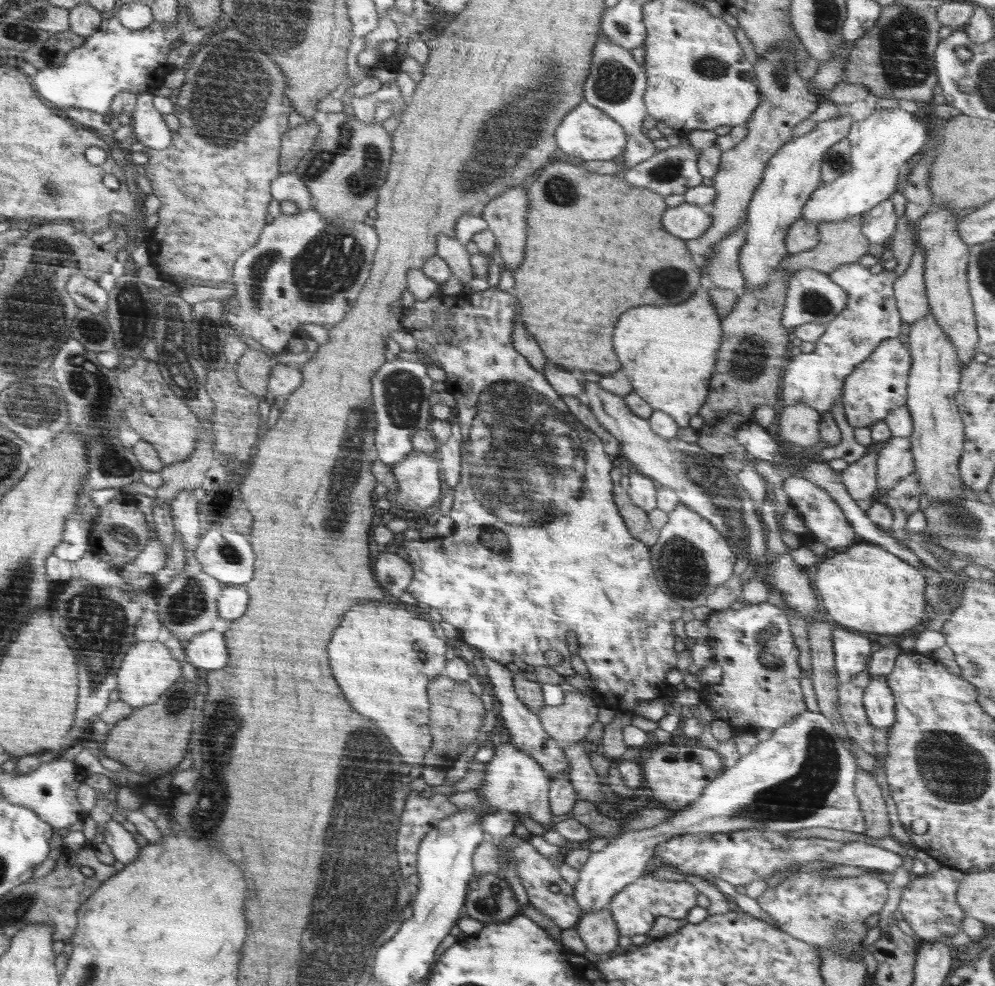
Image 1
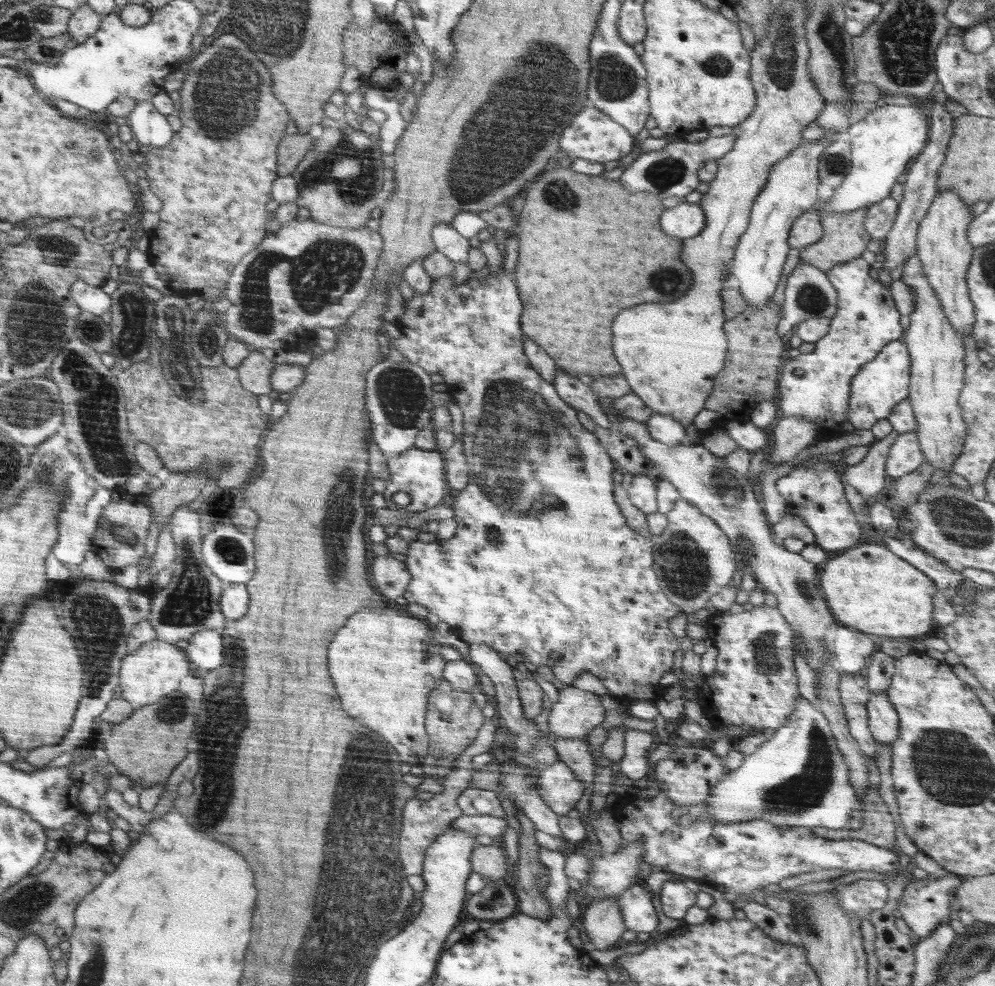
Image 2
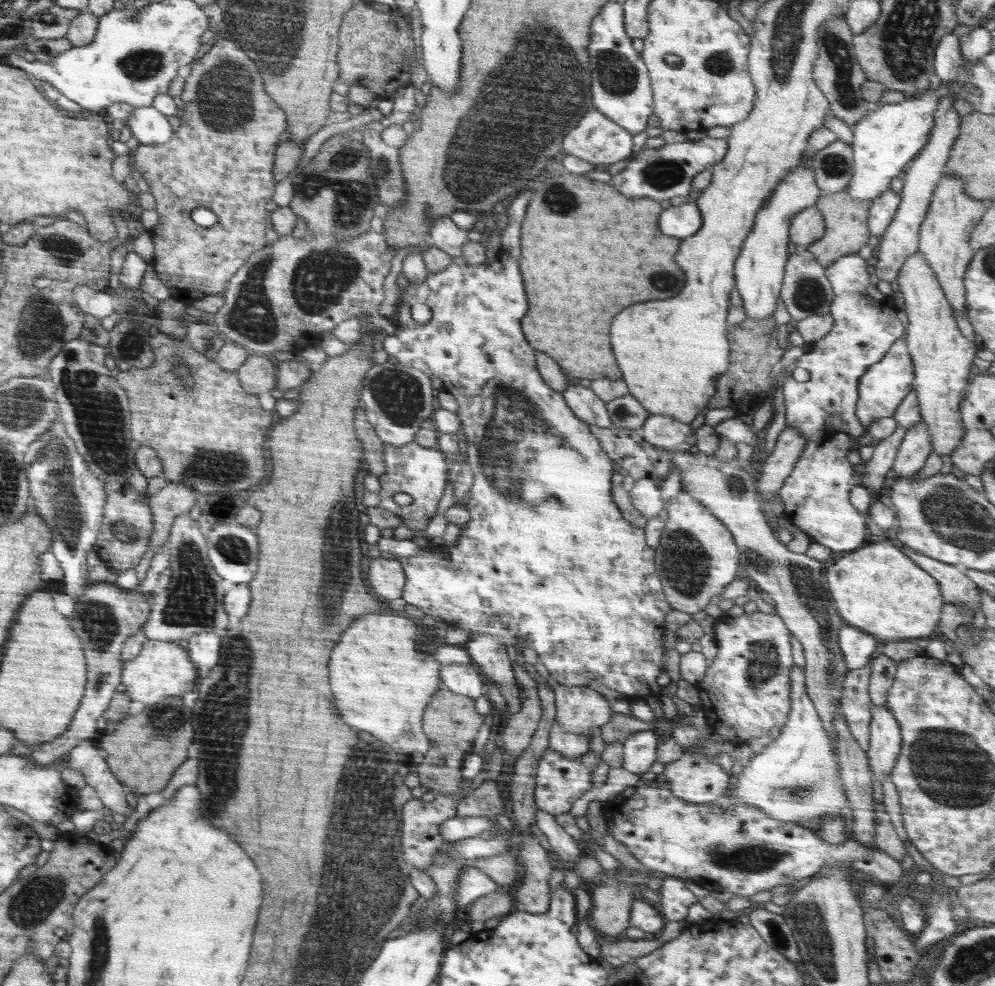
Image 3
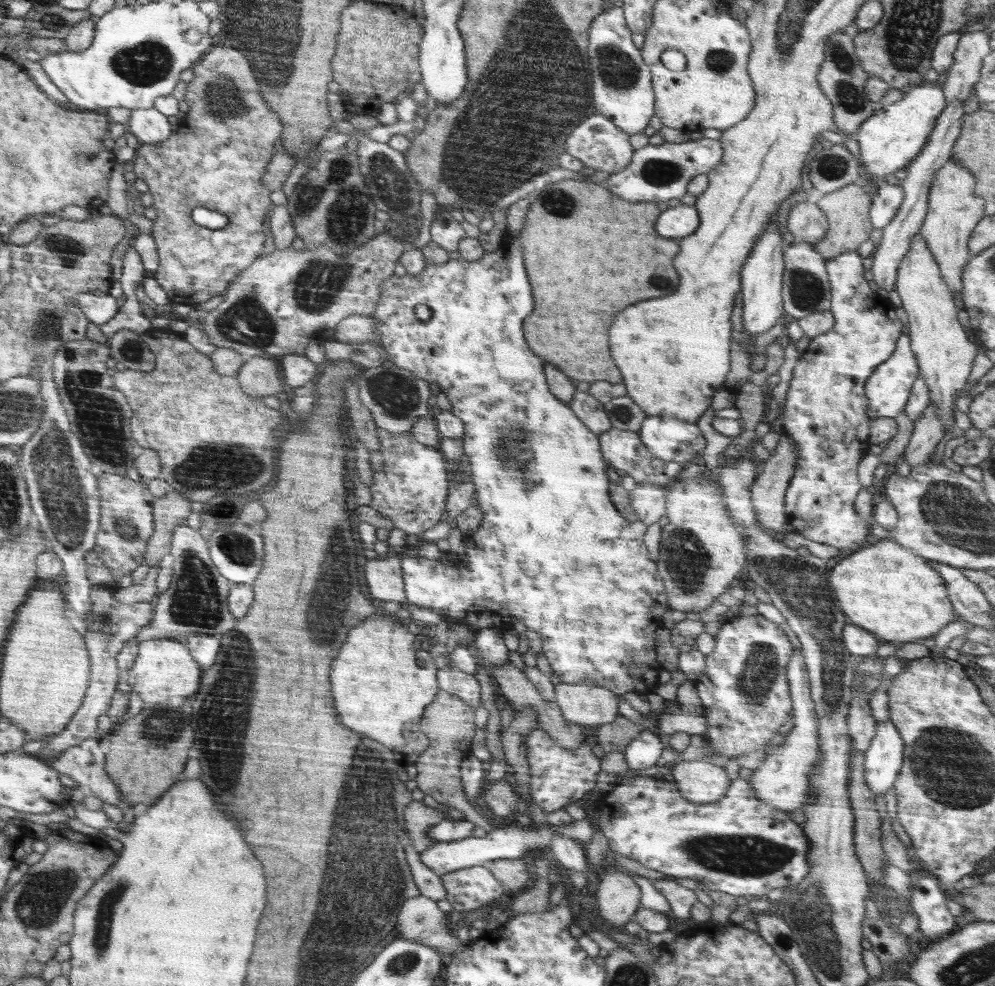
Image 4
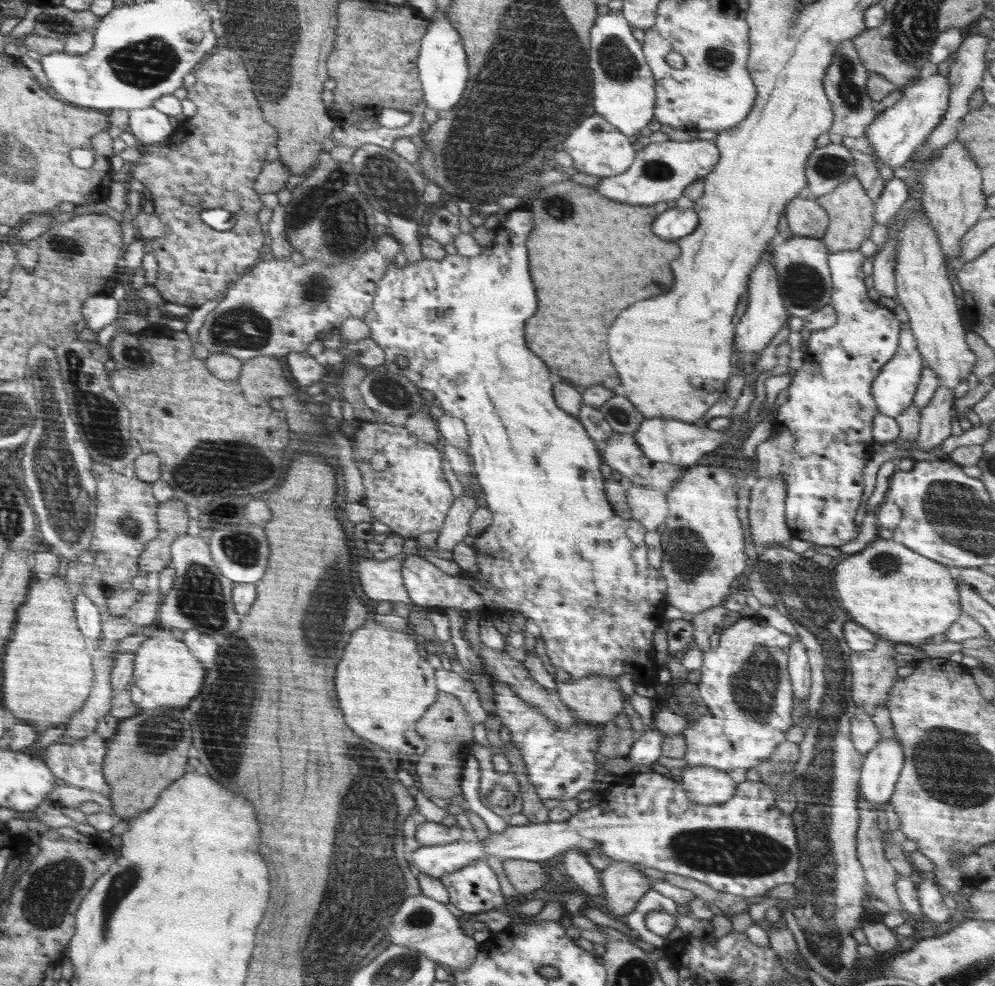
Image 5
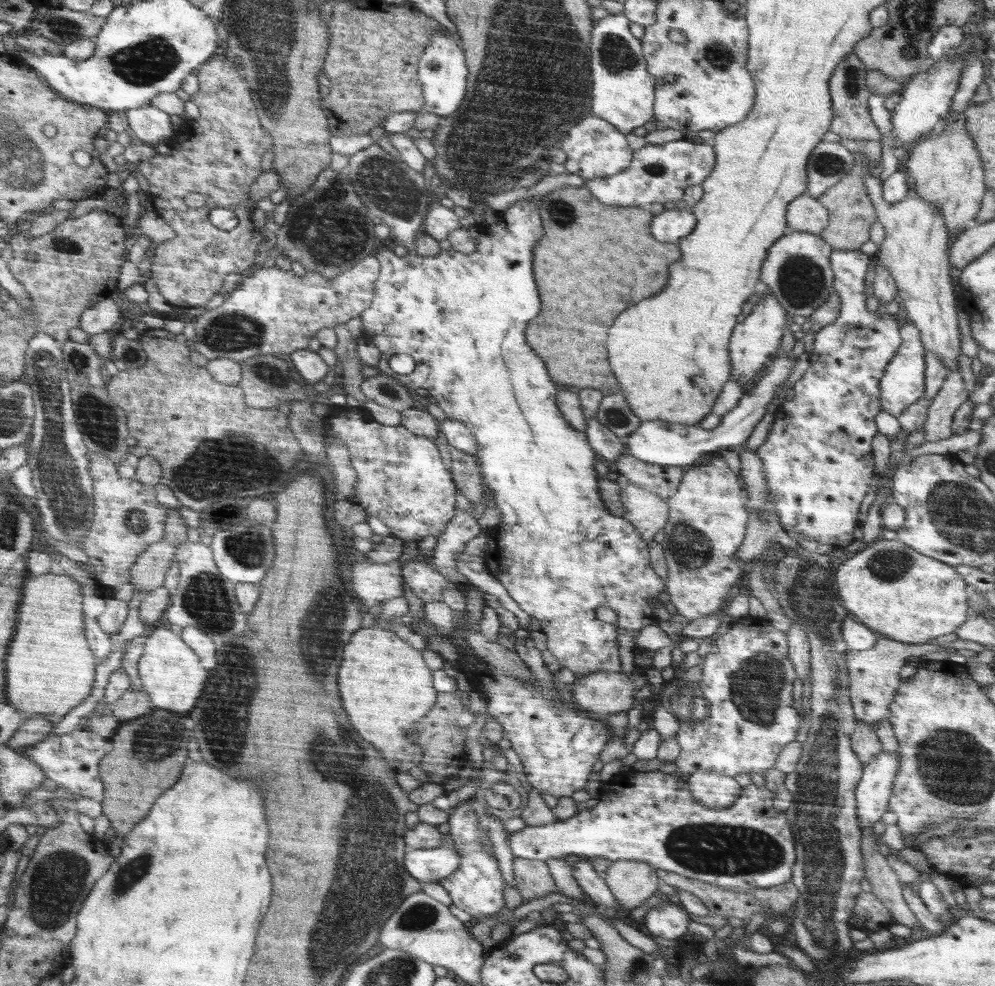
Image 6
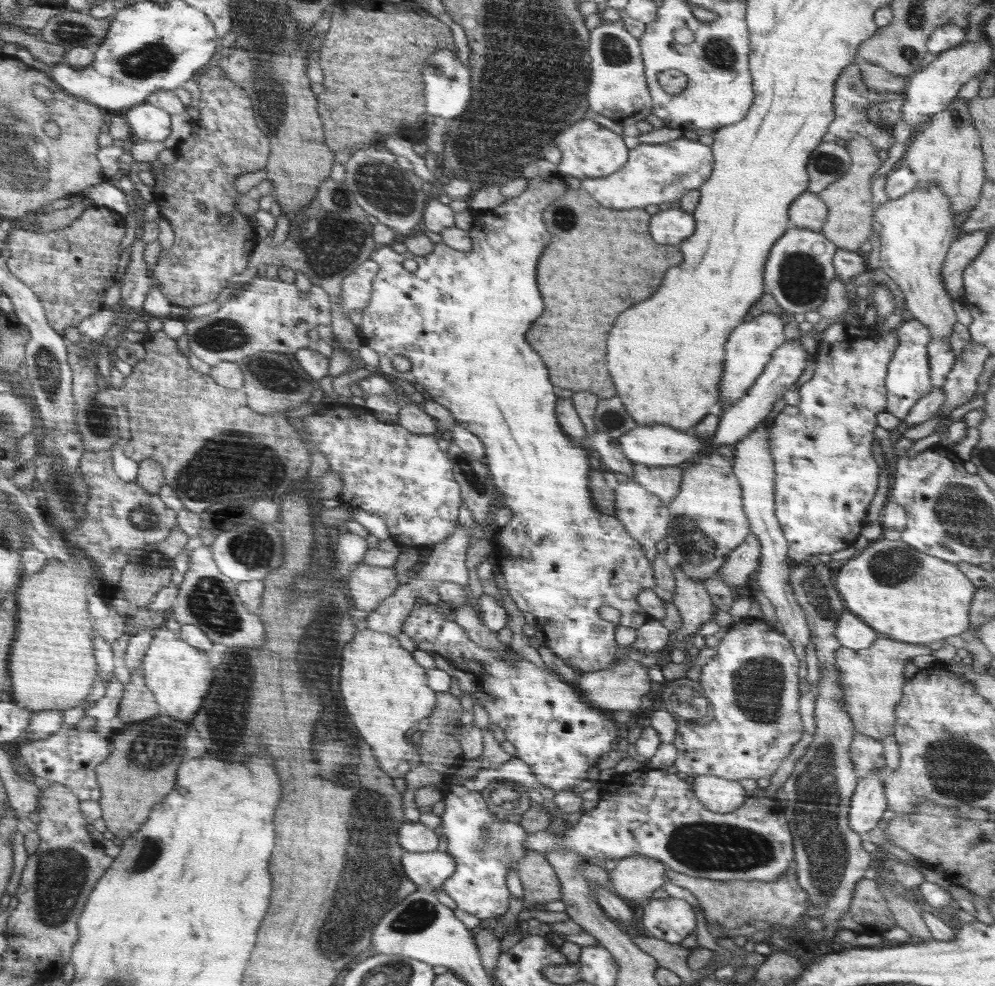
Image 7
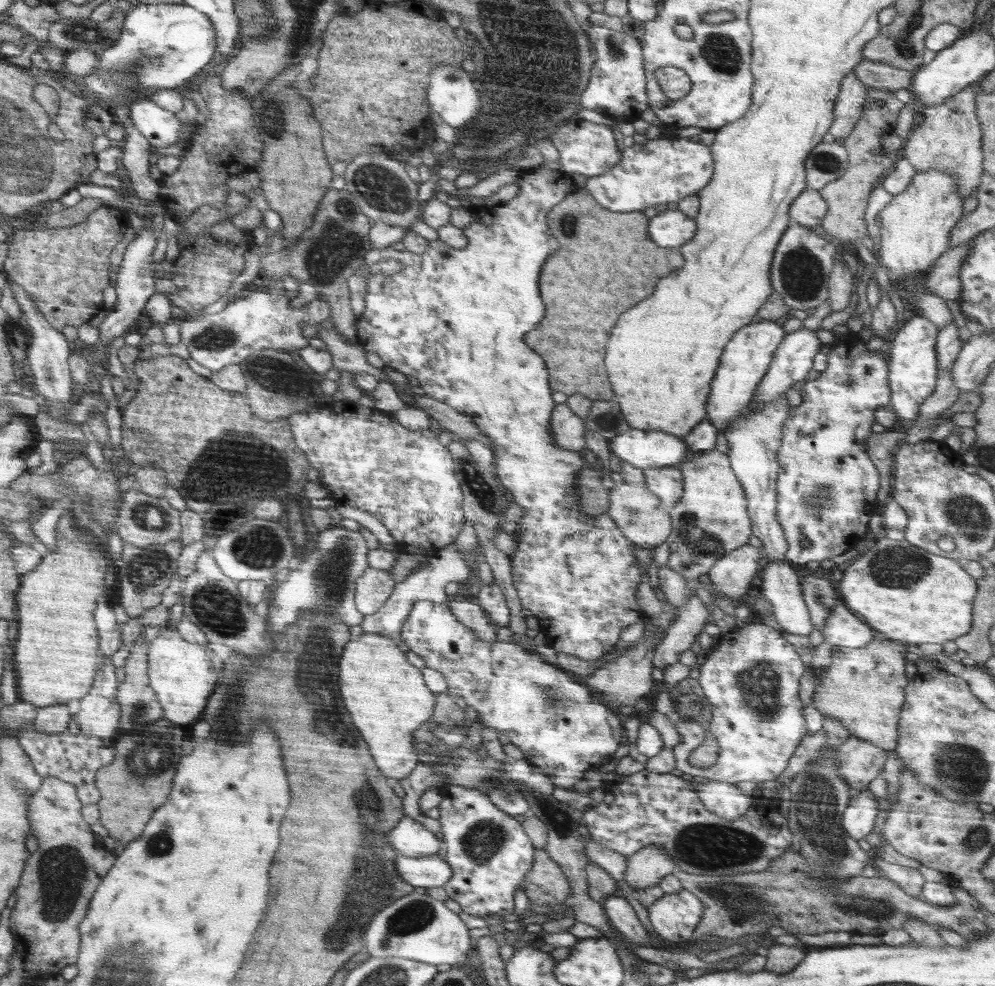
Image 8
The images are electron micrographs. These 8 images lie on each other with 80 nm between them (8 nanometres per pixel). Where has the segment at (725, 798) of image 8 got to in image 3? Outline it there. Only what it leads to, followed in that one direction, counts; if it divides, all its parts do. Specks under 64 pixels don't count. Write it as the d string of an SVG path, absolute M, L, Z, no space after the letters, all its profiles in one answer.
M682 753L678 760L665 764L669 789L681 801L694 804L712 803L725 794L732 777L708 761L702 753Z

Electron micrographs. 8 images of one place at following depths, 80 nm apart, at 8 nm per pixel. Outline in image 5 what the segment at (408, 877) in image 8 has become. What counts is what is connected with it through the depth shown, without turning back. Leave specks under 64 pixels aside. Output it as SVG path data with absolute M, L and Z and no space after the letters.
M649 773L624 774L603 786L599 793L600 803L587 810L578 811L568 820L526 826L508 825L501 834L490 834L484 841L463 840L423 846L411 851L411 867L417 874L422 872L441 878L478 859L486 860L488 854L499 859L522 859L532 862L557 860L561 856L575 855L580 850L589 852L599 846L604 854L615 861L642 864L675 875L694 878L721 893L737 897L760 896L778 885L793 884L799 871L800 855L798 837L791 816L783 814L775 804L773 792L761 781L744 781L736 785L730 800L716 805L701 805L687 797L680 780L672 775Z

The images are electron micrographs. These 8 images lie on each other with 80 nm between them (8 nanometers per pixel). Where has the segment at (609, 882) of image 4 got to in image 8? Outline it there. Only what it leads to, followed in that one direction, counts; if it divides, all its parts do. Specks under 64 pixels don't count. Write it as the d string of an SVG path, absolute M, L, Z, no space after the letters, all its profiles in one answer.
M656 845L645 846L627 856L626 882L634 889L656 886L661 878L672 875L674 859Z

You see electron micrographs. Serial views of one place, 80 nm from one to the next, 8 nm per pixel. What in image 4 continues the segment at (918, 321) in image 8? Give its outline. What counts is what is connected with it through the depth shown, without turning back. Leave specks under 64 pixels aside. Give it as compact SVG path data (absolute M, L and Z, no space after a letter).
M904 333L897 338L894 353L890 358L879 364L868 377L865 393L868 398L867 415L869 419L872 420L874 417L894 418L902 414L919 372L916 356L912 354L910 337Z

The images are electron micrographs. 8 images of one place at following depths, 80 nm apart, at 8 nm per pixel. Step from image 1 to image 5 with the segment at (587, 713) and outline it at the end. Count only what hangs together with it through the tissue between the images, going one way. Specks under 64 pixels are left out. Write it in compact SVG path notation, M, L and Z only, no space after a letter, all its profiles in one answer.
M594 676L557 682L556 694L576 720L598 724L623 712L627 698L620 690L614 679Z

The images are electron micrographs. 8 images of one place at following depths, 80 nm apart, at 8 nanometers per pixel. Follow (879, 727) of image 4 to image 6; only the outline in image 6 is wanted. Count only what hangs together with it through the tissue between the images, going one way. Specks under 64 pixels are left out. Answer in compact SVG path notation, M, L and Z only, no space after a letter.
M883 750L866 766L855 788L856 814L861 828L876 824L889 810L893 782L900 764L900 753Z

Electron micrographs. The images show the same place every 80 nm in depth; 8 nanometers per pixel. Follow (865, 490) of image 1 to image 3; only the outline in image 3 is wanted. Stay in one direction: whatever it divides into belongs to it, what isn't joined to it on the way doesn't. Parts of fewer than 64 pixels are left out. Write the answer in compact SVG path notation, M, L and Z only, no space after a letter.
M897 425L896 430L890 435L873 445L872 457L869 461L856 467L859 476L859 484L867 488L869 492L881 489L887 485L887 478L891 475L897 450L903 443L906 429Z

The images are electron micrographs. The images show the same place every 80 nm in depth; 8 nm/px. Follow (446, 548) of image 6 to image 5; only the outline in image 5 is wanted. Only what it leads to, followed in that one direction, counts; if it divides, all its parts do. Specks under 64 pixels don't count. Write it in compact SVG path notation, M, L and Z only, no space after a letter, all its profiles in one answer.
M468 495L457 496L452 503L444 526L439 530L436 548L454 550L454 547L466 538L470 530L470 517L479 506L476 500Z

